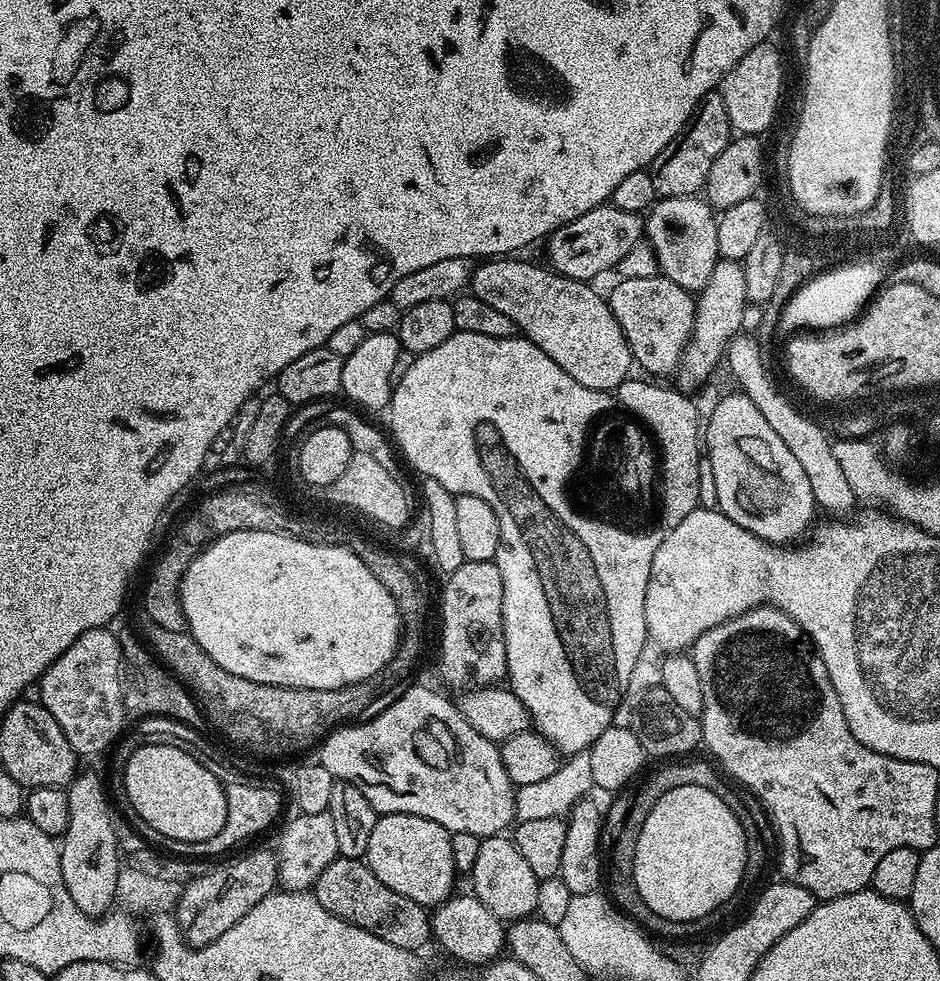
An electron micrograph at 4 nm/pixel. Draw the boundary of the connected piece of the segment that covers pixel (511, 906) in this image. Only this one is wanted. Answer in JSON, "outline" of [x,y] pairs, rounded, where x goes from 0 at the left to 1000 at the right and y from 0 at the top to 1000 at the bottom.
{"outline":[[[529,850],[512,855],[504,887],[500,891],[502,897],[500,909],[531,938],[537,940],[561,938],[572,924],[572,903],[576,897],[568,891],[568,887],[564,887],[548,857],[544,853],[538,853],[539,851]]]}

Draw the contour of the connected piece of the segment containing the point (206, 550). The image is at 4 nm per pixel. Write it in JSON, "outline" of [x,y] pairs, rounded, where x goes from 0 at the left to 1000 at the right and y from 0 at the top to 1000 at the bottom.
{"outline":[[[253,540],[252,542],[241,542],[238,546],[231,546],[229,550],[217,556],[209,568],[200,574],[200,580],[196,583],[196,588],[191,591],[191,621],[196,624],[196,635],[199,643],[215,659],[215,663],[219,665],[236,681],[244,684],[245,687],[255,688],[266,695],[274,695],[276,697],[286,697],[287,699],[304,699],[305,701],[366,701],[370,697],[380,697],[389,691],[394,691],[398,687],[402,687],[413,676],[416,675],[421,667],[422,661],[426,659],[428,651],[428,633],[426,631],[426,619],[421,614],[415,601],[411,597],[406,597],[406,593],[402,593],[402,589],[398,589],[398,585],[383,571],[382,566],[373,558],[361,559],[357,552],[350,555],[334,555],[330,550],[319,549],[315,546],[303,545],[301,542],[280,542],[279,540]]]}

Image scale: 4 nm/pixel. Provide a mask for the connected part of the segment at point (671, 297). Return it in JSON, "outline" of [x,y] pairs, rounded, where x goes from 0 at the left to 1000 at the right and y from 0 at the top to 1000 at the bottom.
{"outline":[[[699,279],[693,281],[691,283],[660,283],[656,284],[656,290],[652,292],[651,299],[646,299],[645,305],[647,311],[649,312],[649,316],[653,320],[655,324],[657,324],[657,330],[662,332],[662,336],[666,340],[666,347],[668,352],[670,353],[670,357],[672,358],[672,366],[676,368],[678,372],[681,371],[686,375],[688,382],[694,385],[711,385],[706,383],[711,383],[720,378],[723,373],[723,367],[728,363],[728,355],[736,346],[736,333],[738,332],[738,328],[740,327],[740,307],[741,303],[737,301],[737,299],[733,298],[732,295],[727,294],[721,290],[721,287],[717,287],[712,281],[707,281],[705,279]]]}

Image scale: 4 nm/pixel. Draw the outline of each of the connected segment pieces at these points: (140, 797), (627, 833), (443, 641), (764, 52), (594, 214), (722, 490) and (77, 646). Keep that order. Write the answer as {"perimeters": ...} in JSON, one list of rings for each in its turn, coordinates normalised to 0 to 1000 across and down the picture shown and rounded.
{"perimeters":[[[[151,759],[143,765],[132,783],[132,801],[134,813],[147,828],[152,837],[172,850],[176,856],[189,858],[219,858],[236,846],[240,834],[239,800],[234,797],[229,787],[221,783],[220,778],[214,778],[202,768],[177,759]]],[[[736,773],[732,776],[734,780],[736,780],[736,783],[724,783],[721,777],[707,778],[711,780],[709,780],[707,783],[700,784],[699,787],[678,805],[677,812],[673,813],[672,821],[669,822],[668,829],[665,830],[664,837],[660,840],[660,849],[656,850],[655,857],[651,860],[651,881],[656,885],[654,888],[660,891],[671,890],[672,884],[674,883],[674,871],[679,866],[679,850],[683,850],[683,838],[687,838],[691,826],[696,826],[696,822],[700,818],[700,813],[704,813],[704,809],[709,809],[721,801],[747,801],[751,805],[762,803],[760,809],[766,807],[764,813],[770,811],[768,818],[772,818],[772,822],[777,822],[777,826],[785,834],[785,838],[791,847],[791,853],[796,855],[796,878],[791,884],[791,901],[796,903],[798,903],[798,901],[803,902],[805,898],[809,897],[807,893],[804,891],[804,885],[815,885],[813,856],[809,853],[809,844],[804,841],[803,830],[791,821],[790,813],[782,807],[784,804],[767,790],[761,778],[756,778],[754,783],[749,783],[749,773]]],[[[495,571],[487,581],[476,584],[472,595],[472,609],[468,612],[468,628],[472,631],[472,637],[468,640],[468,689],[481,701],[488,703],[501,703],[507,699],[528,699],[539,690],[540,675],[538,673],[538,654],[536,653],[536,631],[534,630],[534,585],[530,581],[527,573],[518,571],[517,573],[504,573]]],[[[814,43],[802,47],[798,55],[789,55],[783,66],[770,76],[764,87],[768,104],[772,104],[772,116],[777,116],[780,131],[787,137],[813,137],[830,114],[826,108],[826,94],[830,94],[830,66],[835,58]]],[[[639,210],[611,222],[602,231],[582,242],[583,265],[587,276],[612,285],[633,286],[637,277],[651,277],[662,262],[673,253],[687,236],[687,224],[680,216],[667,216],[650,210]]],[[[780,398],[779,401],[767,403],[764,415],[755,425],[755,434],[748,437],[751,450],[751,464],[755,467],[755,475],[760,478],[760,495],[764,495],[762,518],[772,528],[785,532],[789,540],[798,540],[806,548],[820,555],[841,556],[850,551],[851,545],[859,543],[869,529],[870,515],[866,508],[866,499],[862,499],[862,491],[845,463],[836,456],[836,451],[828,446],[819,430],[811,424],[811,418],[802,414],[802,410],[790,400]]],[[[112,638],[91,642],[74,663],[47,684],[40,694],[40,714],[53,724],[57,736],[66,740],[66,748],[70,748],[70,756],[74,756],[82,772],[102,771],[105,767],[114,768],[133,745],[131,698],[128,655],[118,639]]]]}

